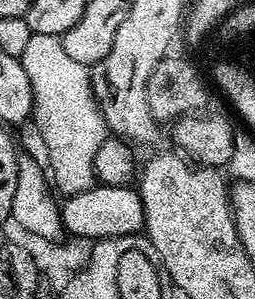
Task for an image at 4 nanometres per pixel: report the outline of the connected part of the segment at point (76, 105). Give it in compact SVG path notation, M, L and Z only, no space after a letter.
M32 34L30 43L26 46L22 57L22 63L26 74L30 78L30 86L32 87L32 107L34 109L34 121L36 120L36 128L40 131L40 136L44 139L44 144L48 147L48 160L52 163L52 172L50 168L50 180L54 185L57 193L64 192L65 197L73 196L79 192L84 192L87 188L93 187L97 183L96 179L96 155L102 146L102 142L107 140L110 133L108 131L108 124L104 120L103 113L100 112L100 105L96 99L96 95L92 93L92 78L90 75L89 65L82 62L74 62L74 58L70 58L70 54L66 54L64 49L64 42L61 37L51 36L50 34Z

